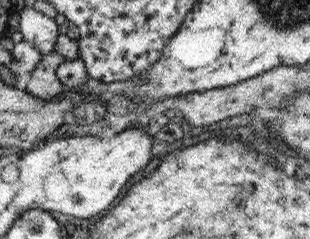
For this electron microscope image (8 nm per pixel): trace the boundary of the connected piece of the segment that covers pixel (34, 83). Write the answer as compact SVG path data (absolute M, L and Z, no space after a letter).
M55 49L49 54L43 54L30 74L30 79L24 91L31 96L47 101L61 93L63 91L63 85L55 77L55 69L63 61L66 61L66 58Z

